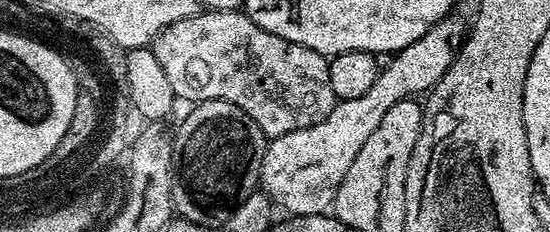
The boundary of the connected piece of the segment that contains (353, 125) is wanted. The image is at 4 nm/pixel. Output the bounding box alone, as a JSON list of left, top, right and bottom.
[259,16,463,216]

